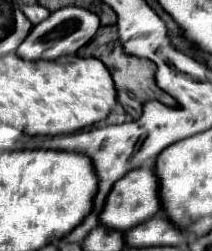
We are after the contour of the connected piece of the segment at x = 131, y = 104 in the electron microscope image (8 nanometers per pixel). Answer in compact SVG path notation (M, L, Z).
M116 25L100 27L98 33L96 33L96 37L88 45L84 45L78 51L78 55L80 57L96 57L96 59L100 59L110 69L110 73L114 75L114 83L118 87L118 101L122 103L122 107L126 109L126 113L132 119L138 119L142 115L142 105L152 99L152 63L148 59L136 57L136 55L128 55L124 51L122 41L118 39Z

